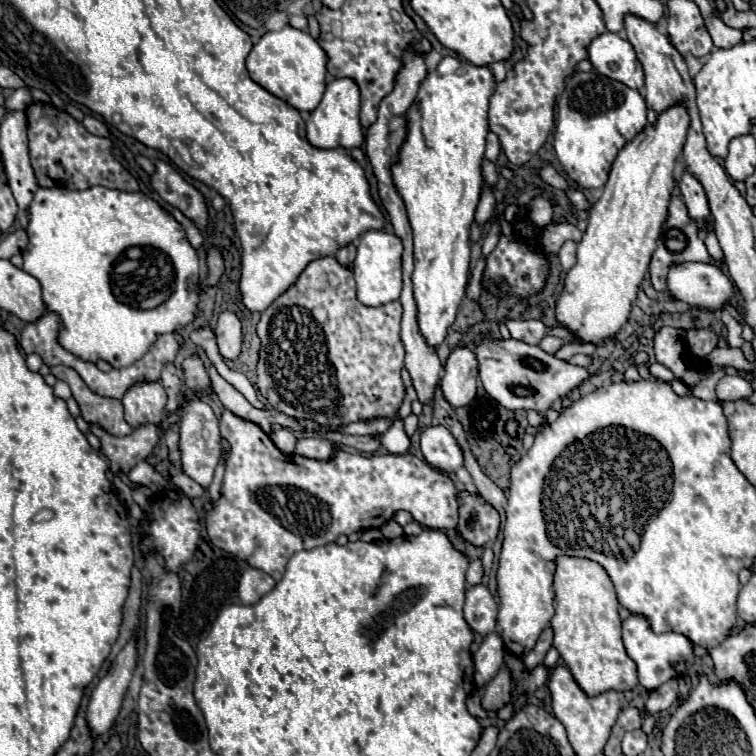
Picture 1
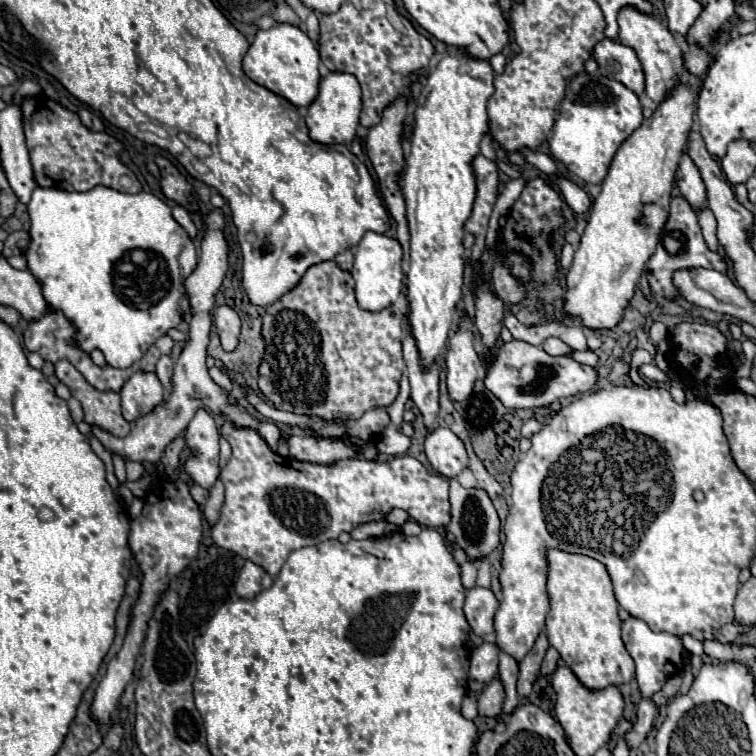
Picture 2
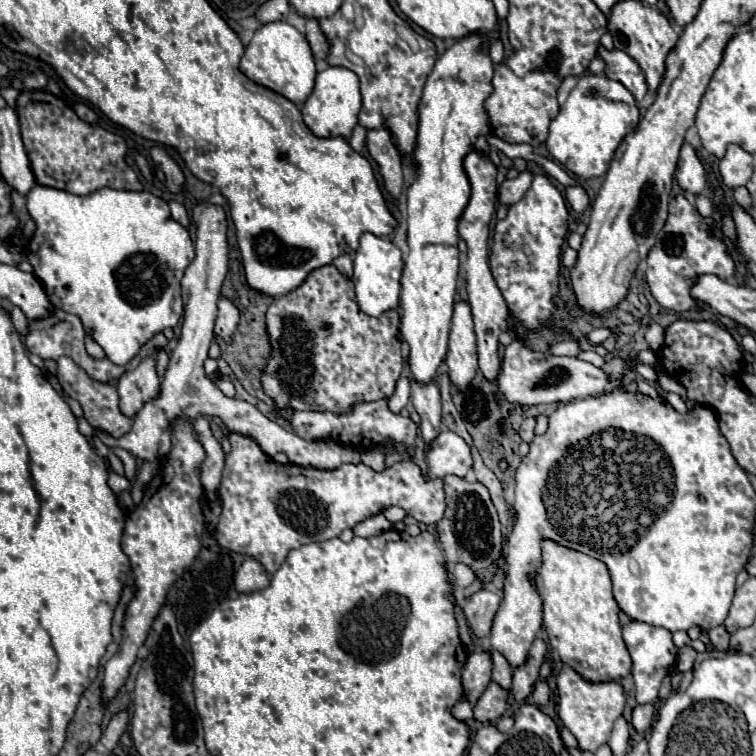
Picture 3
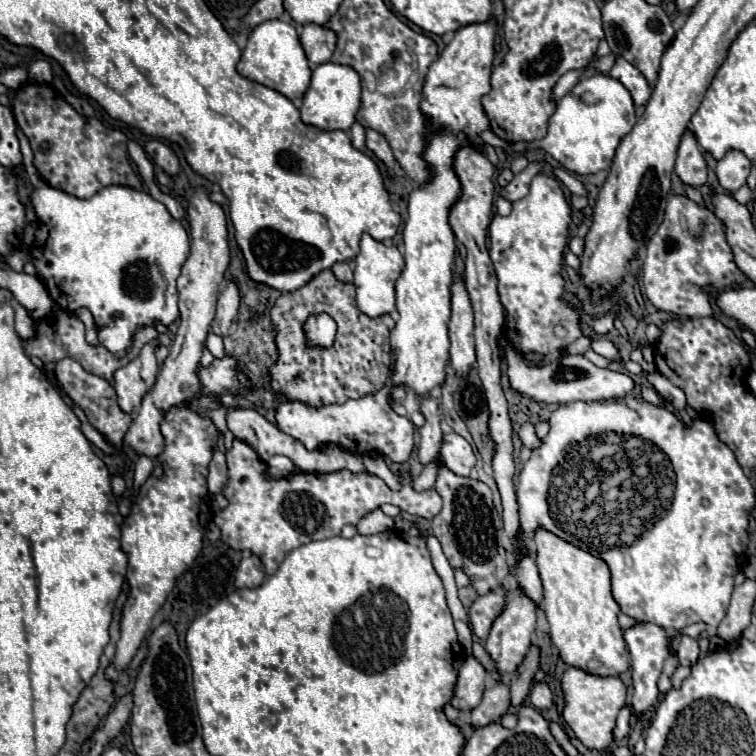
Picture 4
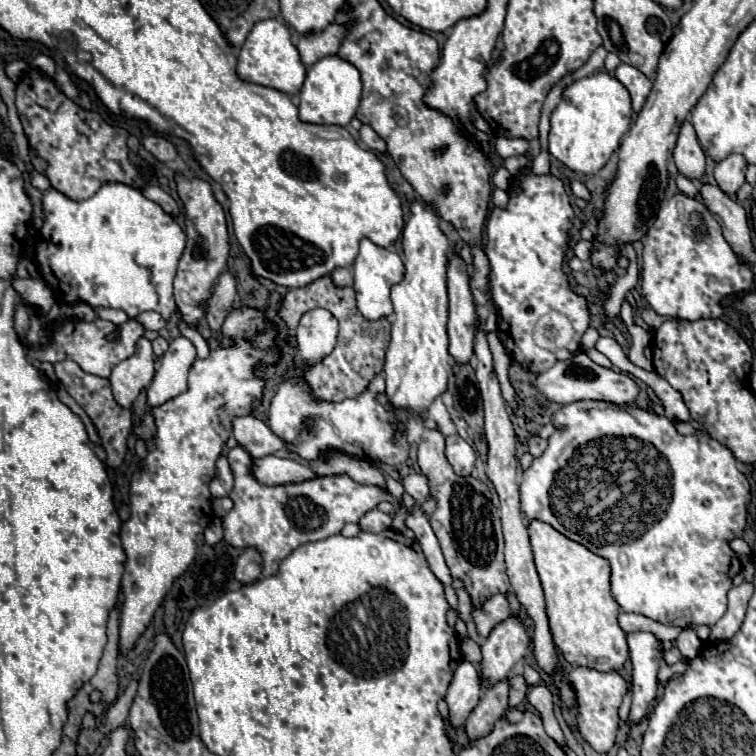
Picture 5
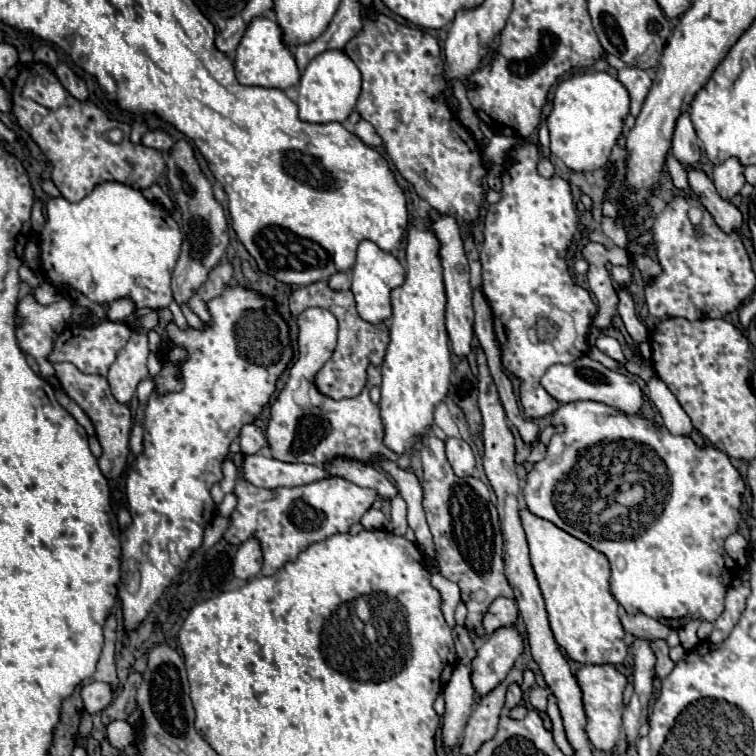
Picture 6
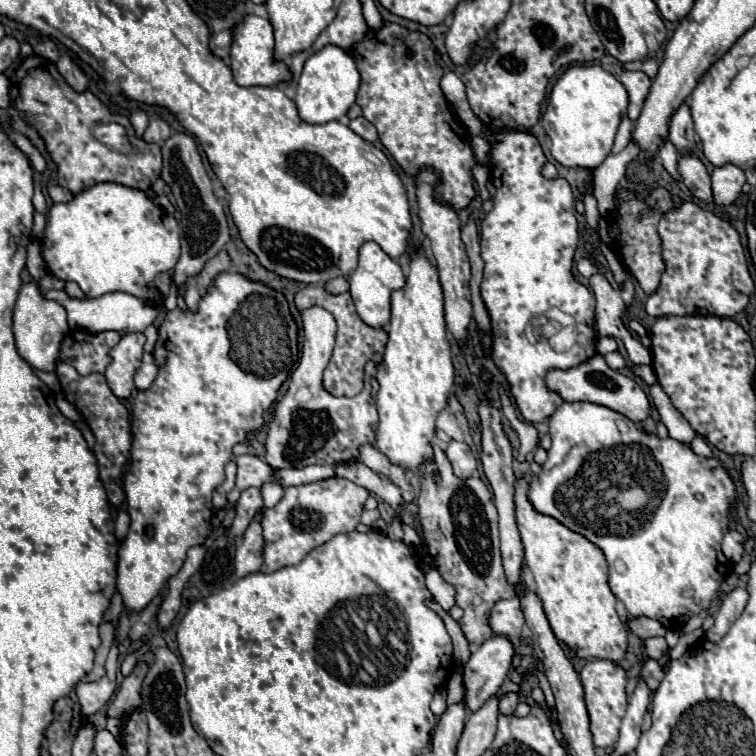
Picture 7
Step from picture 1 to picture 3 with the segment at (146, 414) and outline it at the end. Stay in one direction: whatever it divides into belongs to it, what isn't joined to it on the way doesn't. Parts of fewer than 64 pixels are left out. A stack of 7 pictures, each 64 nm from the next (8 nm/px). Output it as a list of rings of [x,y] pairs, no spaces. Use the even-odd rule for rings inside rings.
[[[146,356],[134,370],[124,372],[118,378],[116,388],[120,394],[120,410],[124,412],[124,416],[132,418],[144,406],[144,402],[156,396],[160,388],[154,356]]]

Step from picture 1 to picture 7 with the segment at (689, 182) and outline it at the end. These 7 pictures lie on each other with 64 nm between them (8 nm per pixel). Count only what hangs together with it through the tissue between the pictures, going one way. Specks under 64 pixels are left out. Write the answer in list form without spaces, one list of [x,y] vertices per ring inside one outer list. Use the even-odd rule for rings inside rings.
[[[688,104],[678,106],[678,110],[670,116],[668,138],[676,148],[684,148],[684,152],[690,152],[690,148],[694,148],[694,126]]]

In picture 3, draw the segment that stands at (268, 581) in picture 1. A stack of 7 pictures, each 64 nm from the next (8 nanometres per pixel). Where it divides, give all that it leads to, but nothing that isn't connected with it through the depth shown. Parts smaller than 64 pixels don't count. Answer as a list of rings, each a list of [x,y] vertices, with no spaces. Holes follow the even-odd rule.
[[[246,558],[242,562],[242,566],[238,568],[236,572],[236,578],[234,578],[234,588],[238,592],[256,592],[260,588],[266,588],[268,586],[268,574],[264,570],[264,566],[254,560],[254,558]]]

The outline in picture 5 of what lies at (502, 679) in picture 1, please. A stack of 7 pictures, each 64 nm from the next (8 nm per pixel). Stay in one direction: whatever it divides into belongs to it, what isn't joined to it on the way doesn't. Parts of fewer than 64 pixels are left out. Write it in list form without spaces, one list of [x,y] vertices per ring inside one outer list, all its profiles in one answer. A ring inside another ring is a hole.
[[[508,682],[494,684],[484,692],[478,706],[472,710],[466,722],[466,734],[470,740],[478,740],[492,732],[494,722],[504,716],[508,710]]]

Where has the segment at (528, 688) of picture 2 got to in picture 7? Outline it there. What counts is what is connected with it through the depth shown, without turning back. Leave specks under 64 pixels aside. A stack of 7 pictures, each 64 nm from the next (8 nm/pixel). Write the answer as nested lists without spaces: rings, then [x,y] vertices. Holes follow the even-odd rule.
[[[504,694],[502,698],[500,698],[500,712],[502,714],[514,714],[514,710],[516,710],[516,704],[518,704],[518,694]]]

